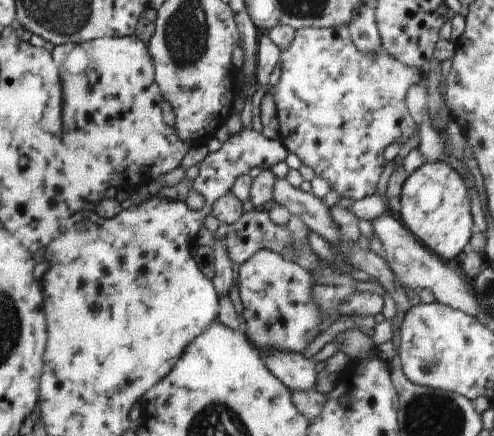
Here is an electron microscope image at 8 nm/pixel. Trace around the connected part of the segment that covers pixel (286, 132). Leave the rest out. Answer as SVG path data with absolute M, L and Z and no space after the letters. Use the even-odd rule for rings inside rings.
M348 26L336 28L326 27L323 29L316 29L314 27L299 28L298 30L295 30L294 39L288 50L281 52L280 59L282 61L281 79L278 84L269 88L270 94L273 95L276 116L278 118L278 140L280 140L289 153L296 154L296 156L300 158L302 165L310 167L315 172L316 177L327 180L331 186L331 190L336 191L340 197L350 198L350 200L356 201L361 198L366 198L366 196L372 196L372 194L376 192L378 178L380 178L380 174L382 174L386 164L383 156L386 147L390 146L390 144L394 144L394 142L403 145L417 133L415 120L408 112L404 99L408 88L410 88L412 84L418 84L425 71L402 64L398 59L395 59L384 51L383 48L380 53L365 55L358 52L350 38Z

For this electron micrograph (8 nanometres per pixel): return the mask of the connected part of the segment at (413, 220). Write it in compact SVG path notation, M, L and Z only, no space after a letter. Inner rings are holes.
M444 161L424 163L410 173L399 194L399 212L404 226L423 242L424 247L445 262L460 258L476 229L470 215L471 197L465 181L454 167Z

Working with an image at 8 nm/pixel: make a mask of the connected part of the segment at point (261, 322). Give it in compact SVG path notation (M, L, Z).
M266 249L257 253L238 267L239 294L243 304L243 319L248 340L259 352L284 349L301 353L322 332L318 327L321 308L313 299L312 275L282 254Z

